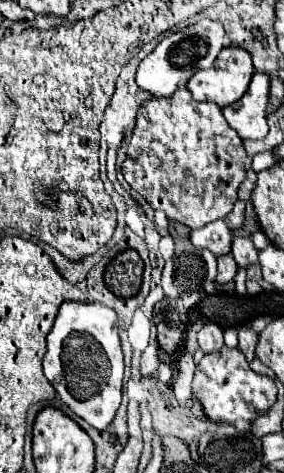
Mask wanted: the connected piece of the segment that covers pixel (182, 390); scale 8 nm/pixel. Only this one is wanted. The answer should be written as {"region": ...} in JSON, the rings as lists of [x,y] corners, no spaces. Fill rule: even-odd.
{"region":[[[181,354],[179,362],[177,362],[177,372],[173,376],[173,394],[179,400],[179,404],[185,404],[191,398],[191,382],[193,382],[193,374],[195,374],[195,362],[193,356]]]}

